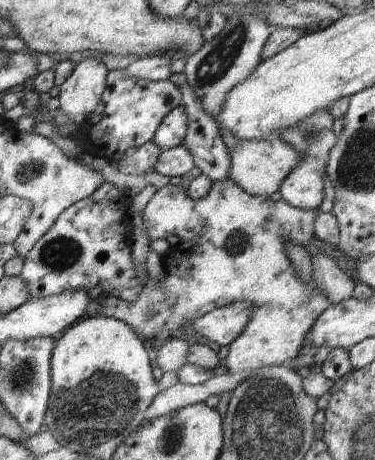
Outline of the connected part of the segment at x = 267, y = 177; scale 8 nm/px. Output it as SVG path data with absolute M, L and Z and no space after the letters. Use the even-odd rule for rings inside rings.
M278 136L263 140L236 140L236 146L229 149L229 177L253 196L270 196L278 191L284 178L293 171L301 158L301 154Z

